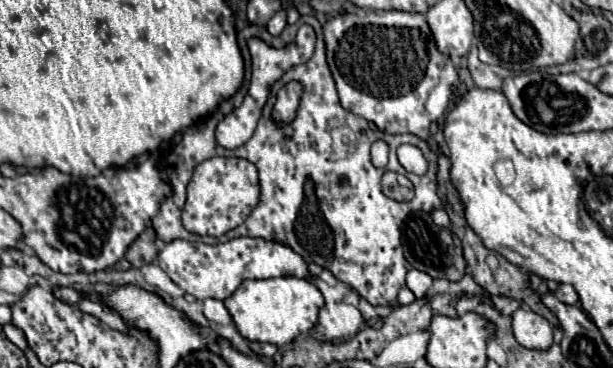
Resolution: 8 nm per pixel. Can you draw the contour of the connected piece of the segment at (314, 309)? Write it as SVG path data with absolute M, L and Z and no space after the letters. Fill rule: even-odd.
M295 276L271 280L245 280L235 290L235 294L225 300L225 308L229 310L243 338L251 342L269 342L275 346L285 346L287 342L293 342L299 334L309 332L317 322L321 306L321 292L311 282Z

